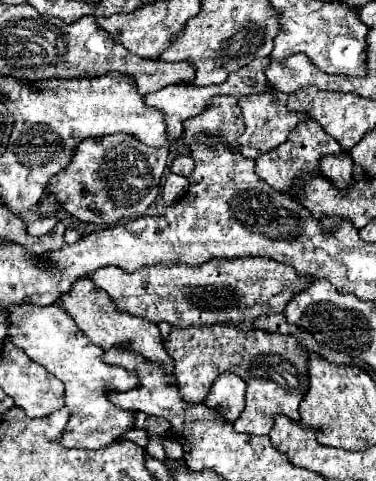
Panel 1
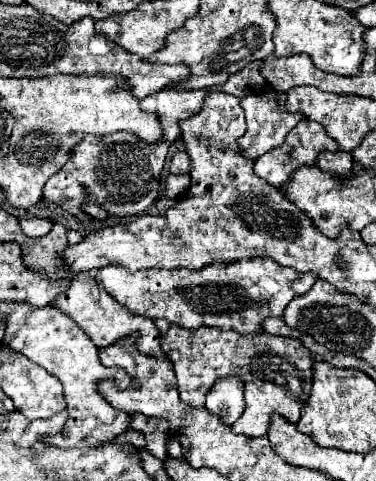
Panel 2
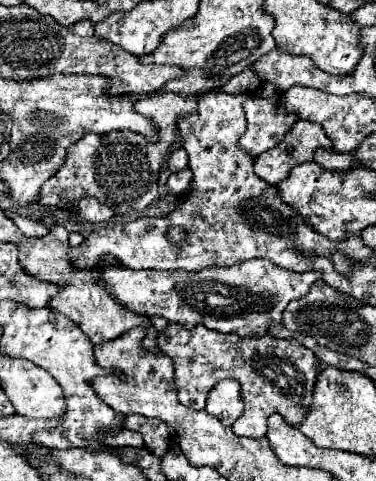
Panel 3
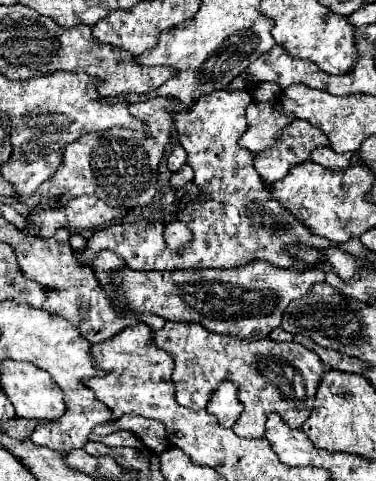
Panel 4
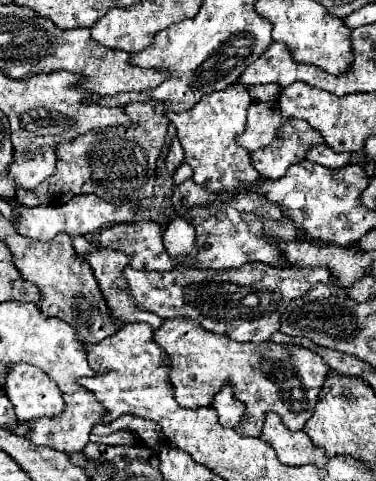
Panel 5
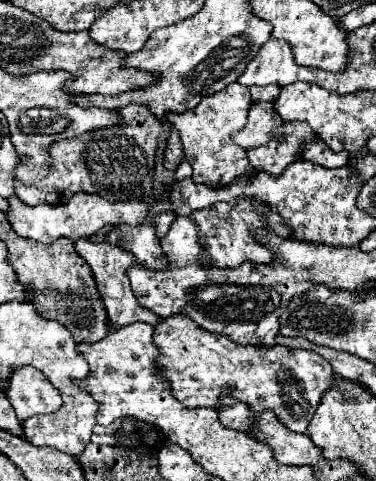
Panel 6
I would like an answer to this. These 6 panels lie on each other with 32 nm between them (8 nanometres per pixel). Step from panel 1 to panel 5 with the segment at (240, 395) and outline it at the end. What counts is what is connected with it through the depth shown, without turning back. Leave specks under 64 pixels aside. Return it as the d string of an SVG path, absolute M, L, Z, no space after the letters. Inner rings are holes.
M224 386L224 388L216 394L212 408L218 412L220 424L222 424L224 428L236 428L236 426L240 426L240 422L242 422L242 418L244 418L244 414L246 414L246 408L240 404L240 400L234 398L230 386Z

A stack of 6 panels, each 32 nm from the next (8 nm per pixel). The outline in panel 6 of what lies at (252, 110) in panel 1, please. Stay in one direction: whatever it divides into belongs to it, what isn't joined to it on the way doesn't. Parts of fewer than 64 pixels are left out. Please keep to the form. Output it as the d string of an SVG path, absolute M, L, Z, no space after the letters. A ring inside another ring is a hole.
M260 102L260 104L252 104L252 108L248 112L248 121L241 132L231 135L234 142L248 150L262 146L270 140L270 132L274 128L278 128L282 124L280 116L276 114L272 102Z

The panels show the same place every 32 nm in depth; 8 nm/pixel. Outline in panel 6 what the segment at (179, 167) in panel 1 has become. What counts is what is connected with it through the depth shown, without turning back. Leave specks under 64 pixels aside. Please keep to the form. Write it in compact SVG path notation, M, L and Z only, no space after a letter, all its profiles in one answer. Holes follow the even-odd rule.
M172 128L170 138L166 140L166 150L164 150L164 168L166 170L176 170L178 164L184 160L184 152L182 152L182 144L178 138L178 132Z

